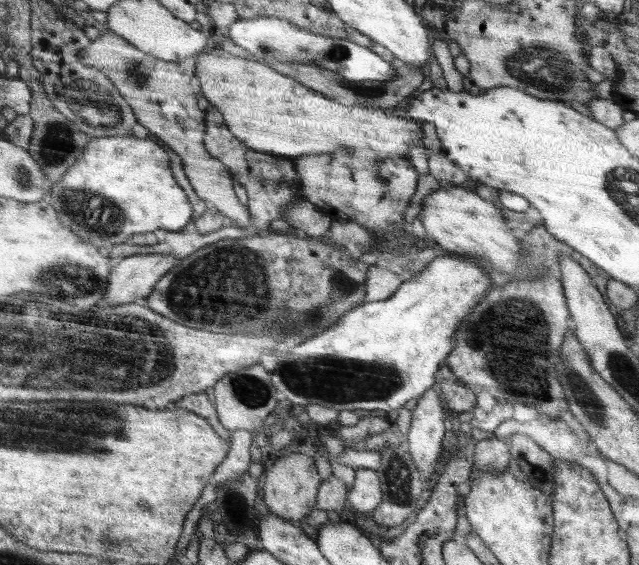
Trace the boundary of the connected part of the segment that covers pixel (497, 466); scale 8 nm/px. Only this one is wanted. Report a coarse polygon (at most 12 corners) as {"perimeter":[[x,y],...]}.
{"perimeter":[[491,437],[475,446],[473,465],[500,473],[512,461],[506,440]]}

